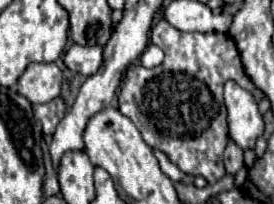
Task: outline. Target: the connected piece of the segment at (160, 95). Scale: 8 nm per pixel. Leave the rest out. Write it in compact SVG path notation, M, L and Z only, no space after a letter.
M166 20L152 28L150 40L164 50L166 58L152 70L140 64L128 68L118 94L118 110L136 124L150 148L164 152L182 172L216 182L226 174L222 154L228 142L228 120L222 86L226 80L236 80L244 88L254 88L244 74L236 44L228 34L180 32Z

